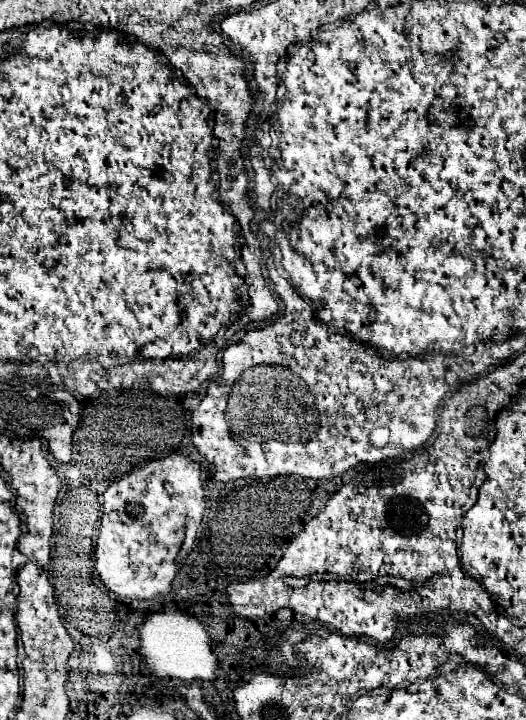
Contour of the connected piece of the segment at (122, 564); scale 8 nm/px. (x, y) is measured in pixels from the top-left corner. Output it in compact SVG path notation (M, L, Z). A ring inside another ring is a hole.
M166 456L134 468L124 478L112 482L104 492L104 522L98 538L96 572L108 590L122 598L146 600L156 594L166 594L178 572L178 554L184 542L188 520L202 520L204 490L200 482L200 464L186 456Z

